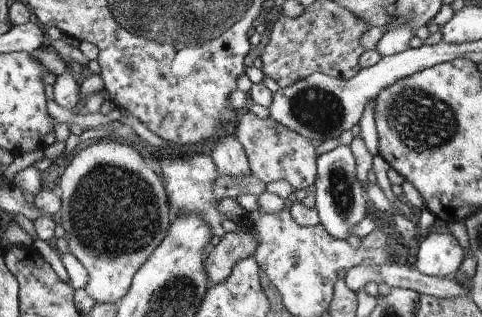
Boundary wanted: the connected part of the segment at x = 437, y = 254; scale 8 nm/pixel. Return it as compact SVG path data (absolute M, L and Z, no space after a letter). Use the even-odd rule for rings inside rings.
M432 231L419 242L414 268L428 277L452 277L464 254L449 232Z

